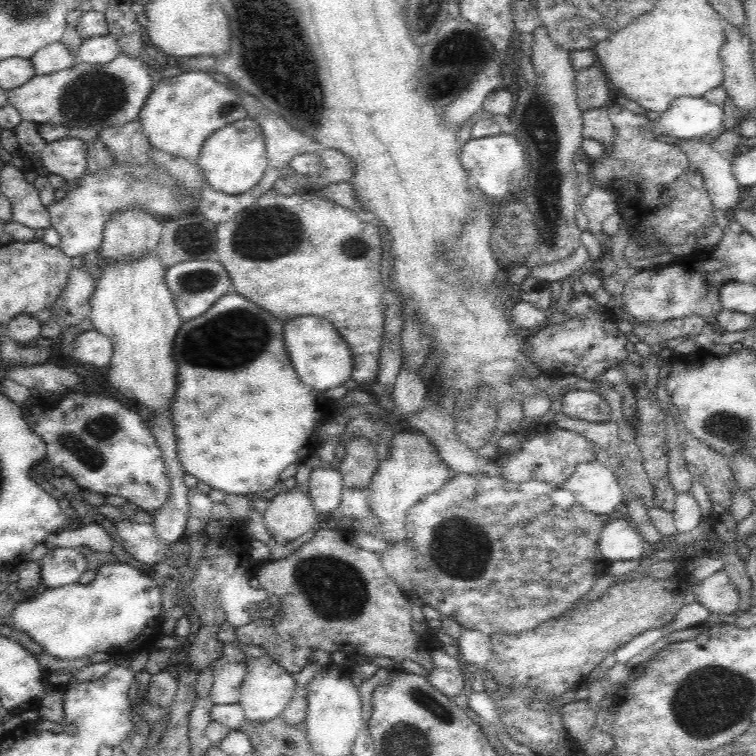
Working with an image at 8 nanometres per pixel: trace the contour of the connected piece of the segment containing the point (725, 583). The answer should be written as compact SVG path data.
M718 570L691 587L696 601L714 614L729 615L738 609L739 594L724 570Z

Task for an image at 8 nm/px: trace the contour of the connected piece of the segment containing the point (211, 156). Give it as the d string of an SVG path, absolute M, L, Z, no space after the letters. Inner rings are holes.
M247 116L218 128L206 138L196 159L205 180L215 191L227 195L241 195L250 190L262 180L268 166L262 129L257 119Z

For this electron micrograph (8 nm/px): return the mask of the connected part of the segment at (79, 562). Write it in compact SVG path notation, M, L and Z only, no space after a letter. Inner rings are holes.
M53 548L48 549L47 553L40 560L41 563L41 580L47 586L47 588L60 588L60 586L66 586L66 584L75 583L80 580L80 575L90 565L86 561L86 558L76 548Z

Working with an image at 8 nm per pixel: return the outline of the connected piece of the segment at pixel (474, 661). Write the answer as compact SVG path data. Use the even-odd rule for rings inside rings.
M462 628L461 637L456 640L456 644L459 648L458 657L467 669L474 667L483 670L492 656L491 637L477 630Z

